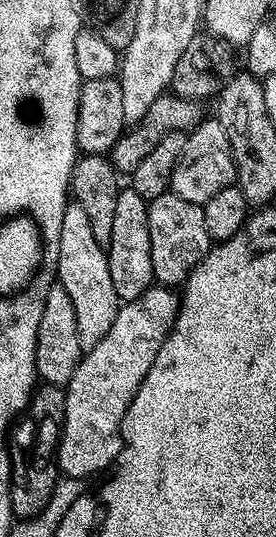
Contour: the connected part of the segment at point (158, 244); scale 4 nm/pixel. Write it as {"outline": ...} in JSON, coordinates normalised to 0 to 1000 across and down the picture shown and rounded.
{"outline":[[[605,358],[565,365],[533,382],[536,447],[551,447],[551,507],[558,525],[605,536],[645,536],[761,466],[768,449],[743,423],[743,395],[728,382],[685,378]]]}

